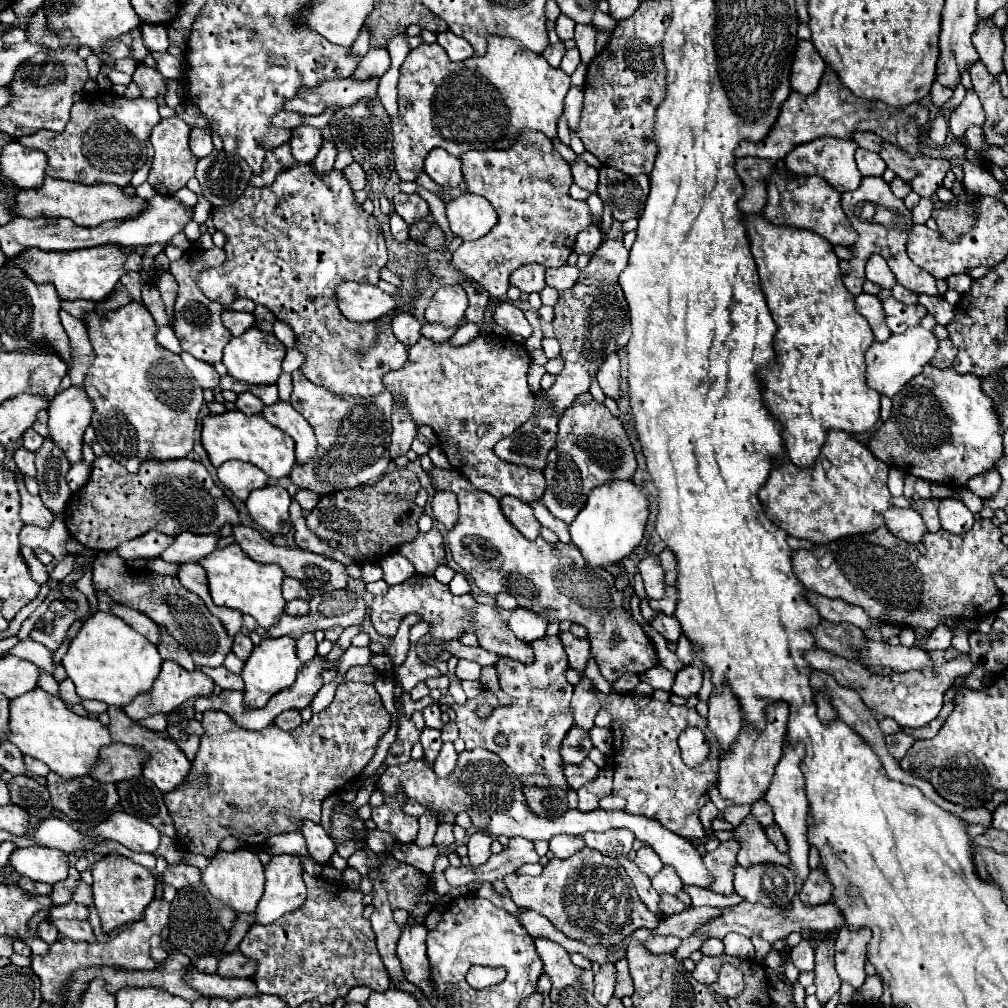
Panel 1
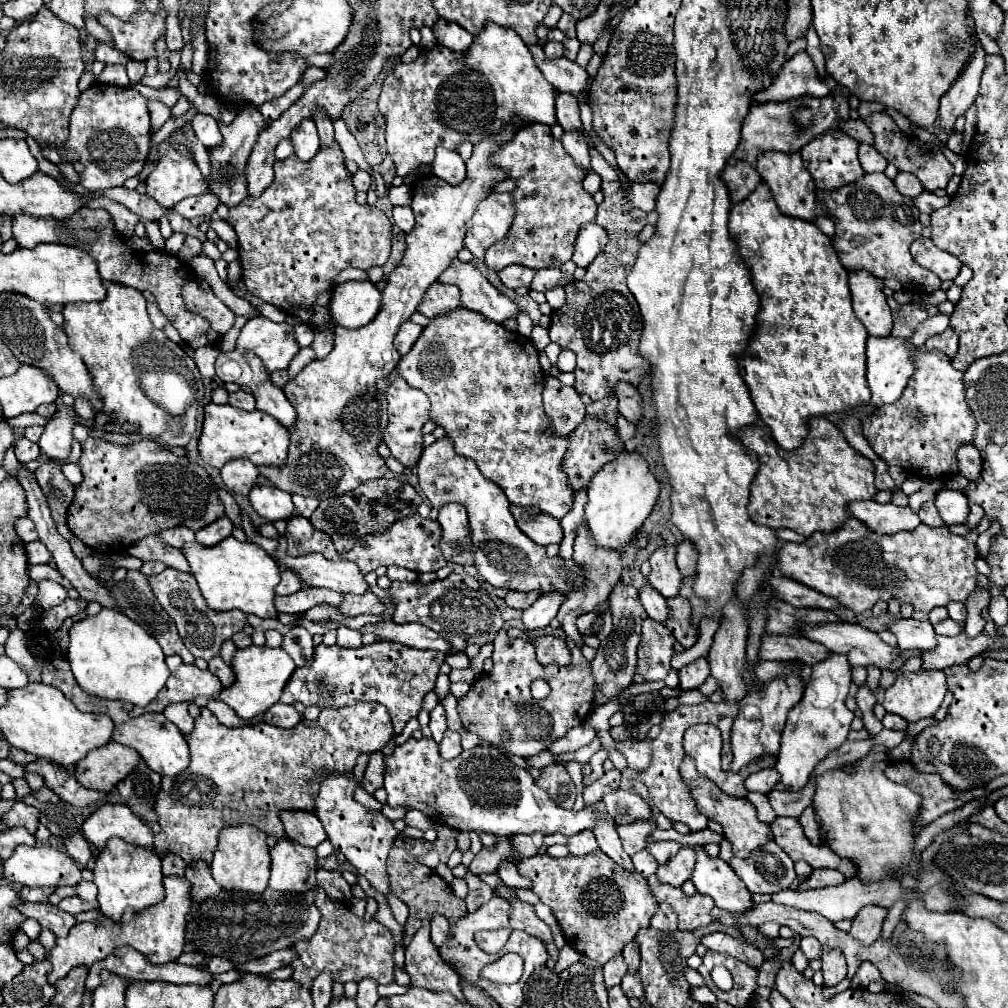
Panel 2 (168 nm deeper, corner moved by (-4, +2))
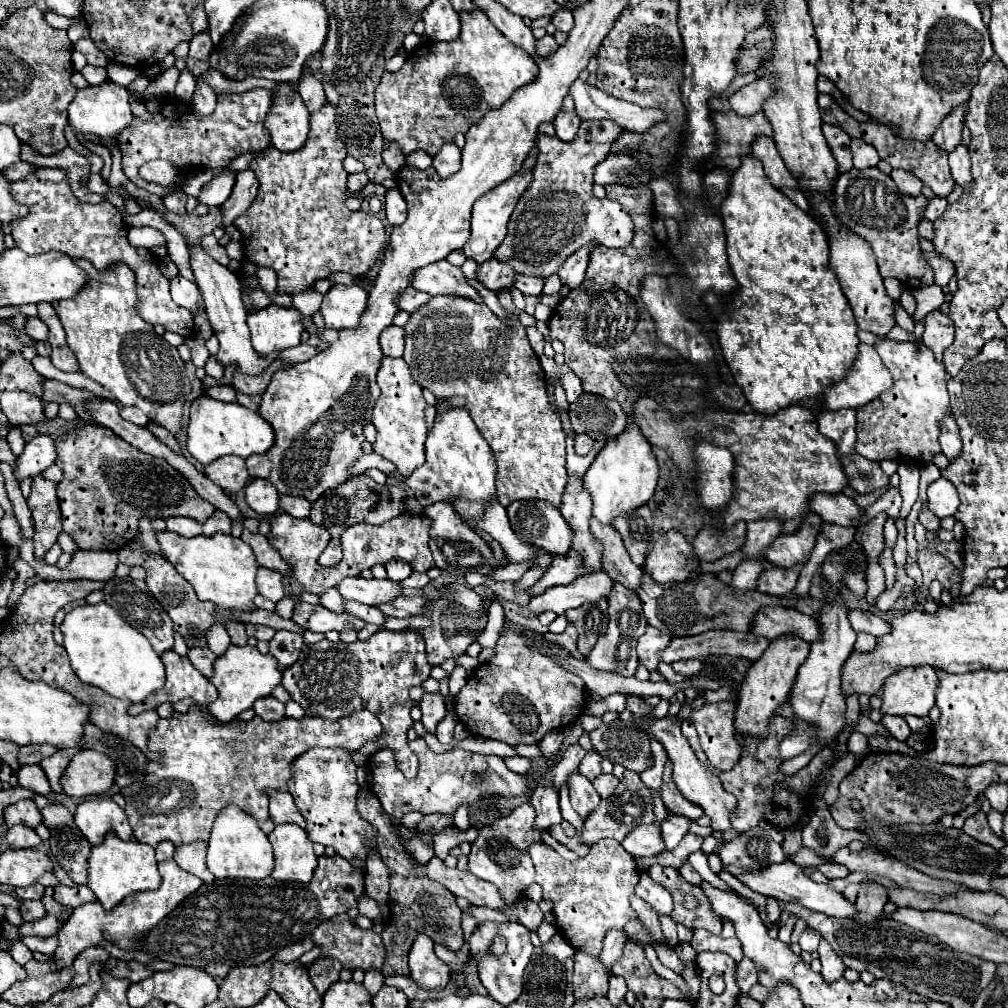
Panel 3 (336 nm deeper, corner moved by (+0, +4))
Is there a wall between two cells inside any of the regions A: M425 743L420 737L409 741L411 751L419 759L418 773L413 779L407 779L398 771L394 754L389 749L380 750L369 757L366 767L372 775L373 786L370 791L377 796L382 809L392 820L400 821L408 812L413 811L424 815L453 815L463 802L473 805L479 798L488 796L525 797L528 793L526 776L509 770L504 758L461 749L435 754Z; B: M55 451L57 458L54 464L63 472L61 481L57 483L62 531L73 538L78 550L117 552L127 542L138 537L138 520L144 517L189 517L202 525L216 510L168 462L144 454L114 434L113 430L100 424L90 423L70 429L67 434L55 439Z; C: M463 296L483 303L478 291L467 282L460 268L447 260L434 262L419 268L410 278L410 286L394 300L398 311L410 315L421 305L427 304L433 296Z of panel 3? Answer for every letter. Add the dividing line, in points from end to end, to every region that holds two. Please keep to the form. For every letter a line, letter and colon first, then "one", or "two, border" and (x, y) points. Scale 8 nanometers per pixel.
A: one
B: one
C: two, border (410, 285), (417, 290), (425, 291), (431, 297)

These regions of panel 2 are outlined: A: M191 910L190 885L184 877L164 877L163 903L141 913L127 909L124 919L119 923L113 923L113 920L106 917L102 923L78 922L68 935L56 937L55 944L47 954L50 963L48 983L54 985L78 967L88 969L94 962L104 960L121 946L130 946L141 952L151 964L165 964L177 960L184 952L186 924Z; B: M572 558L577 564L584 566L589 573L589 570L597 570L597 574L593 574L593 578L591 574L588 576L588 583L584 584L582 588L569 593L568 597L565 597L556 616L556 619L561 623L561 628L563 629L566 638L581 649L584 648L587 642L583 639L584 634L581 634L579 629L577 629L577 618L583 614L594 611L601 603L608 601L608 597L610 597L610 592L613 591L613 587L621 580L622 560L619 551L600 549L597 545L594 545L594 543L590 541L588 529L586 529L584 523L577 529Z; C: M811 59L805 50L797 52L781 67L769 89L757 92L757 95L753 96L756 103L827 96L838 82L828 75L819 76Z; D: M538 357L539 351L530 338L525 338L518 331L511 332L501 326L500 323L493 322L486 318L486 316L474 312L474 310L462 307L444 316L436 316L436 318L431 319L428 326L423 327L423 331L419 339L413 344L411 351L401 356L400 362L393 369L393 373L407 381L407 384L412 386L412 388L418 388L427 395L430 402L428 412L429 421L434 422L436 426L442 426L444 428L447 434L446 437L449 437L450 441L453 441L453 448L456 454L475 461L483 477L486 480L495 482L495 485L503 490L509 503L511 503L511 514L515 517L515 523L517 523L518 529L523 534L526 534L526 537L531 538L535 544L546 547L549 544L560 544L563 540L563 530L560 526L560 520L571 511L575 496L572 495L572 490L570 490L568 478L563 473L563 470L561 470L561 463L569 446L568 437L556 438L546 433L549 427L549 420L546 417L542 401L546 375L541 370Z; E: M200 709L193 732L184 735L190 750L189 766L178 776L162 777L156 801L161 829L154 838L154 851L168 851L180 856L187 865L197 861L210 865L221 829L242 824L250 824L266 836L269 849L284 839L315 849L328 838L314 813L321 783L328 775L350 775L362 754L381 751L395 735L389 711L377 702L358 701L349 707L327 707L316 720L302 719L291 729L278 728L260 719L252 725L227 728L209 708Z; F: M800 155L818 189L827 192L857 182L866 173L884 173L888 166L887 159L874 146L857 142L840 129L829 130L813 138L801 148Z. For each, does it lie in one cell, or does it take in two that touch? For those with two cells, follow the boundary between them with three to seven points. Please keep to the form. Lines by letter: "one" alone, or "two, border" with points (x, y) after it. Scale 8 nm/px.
A: one
B: one
C: one
D: two, border (511, 505), (533, 506), (559, 520)
E: two, border (313, 813), (302, 809), (283, 811), (280, 814), (280, 822), (288, 838)
F: two, border (859, 142), (857, 158), (865, 173)

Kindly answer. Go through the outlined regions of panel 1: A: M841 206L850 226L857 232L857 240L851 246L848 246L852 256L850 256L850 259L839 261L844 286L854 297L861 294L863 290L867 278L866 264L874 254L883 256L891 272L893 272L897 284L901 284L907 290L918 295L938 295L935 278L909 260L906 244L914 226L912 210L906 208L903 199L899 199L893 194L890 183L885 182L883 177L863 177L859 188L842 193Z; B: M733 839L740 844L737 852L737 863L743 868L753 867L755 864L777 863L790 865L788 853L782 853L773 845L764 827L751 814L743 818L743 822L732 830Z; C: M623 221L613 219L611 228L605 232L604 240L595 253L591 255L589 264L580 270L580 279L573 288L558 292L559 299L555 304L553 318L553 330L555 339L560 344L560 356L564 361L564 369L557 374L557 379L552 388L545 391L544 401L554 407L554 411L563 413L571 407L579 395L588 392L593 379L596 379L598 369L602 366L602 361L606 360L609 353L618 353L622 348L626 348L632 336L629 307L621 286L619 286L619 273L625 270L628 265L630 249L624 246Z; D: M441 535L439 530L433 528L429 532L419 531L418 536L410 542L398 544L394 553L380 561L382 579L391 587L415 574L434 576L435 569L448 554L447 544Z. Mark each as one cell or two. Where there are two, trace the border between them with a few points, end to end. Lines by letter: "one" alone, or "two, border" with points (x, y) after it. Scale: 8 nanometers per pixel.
A: one
B: one
C: one
D: two, border (394, 553), (400, 553), (412, 565), (416, 573)

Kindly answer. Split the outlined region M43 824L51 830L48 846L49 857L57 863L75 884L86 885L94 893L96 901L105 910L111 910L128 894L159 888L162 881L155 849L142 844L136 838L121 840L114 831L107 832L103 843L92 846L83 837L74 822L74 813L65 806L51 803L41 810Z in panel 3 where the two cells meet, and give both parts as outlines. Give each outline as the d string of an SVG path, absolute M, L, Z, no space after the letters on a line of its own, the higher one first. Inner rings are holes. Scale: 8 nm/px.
M51 803L41 810L43 824L51 830L49 857L57 863L75 884L86 885L88 858L92 845L83 837L74 822L74 813L65 806Z
M114 831L107 832L102 844L92 846L87 872L86 886L105 910L113 909L128 894L159 888L162 881L154 847L142 844L134 837L121 840Z

